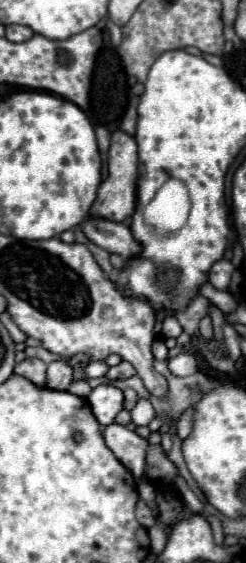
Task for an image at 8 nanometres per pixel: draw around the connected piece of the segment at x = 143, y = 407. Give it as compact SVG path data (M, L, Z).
M139 397L137 403L135 403L135 407L131 409L131 419L133 419L133 423L135 423L135 425L149 425L153 417L155 417L155 409L153 409L151 401Z

